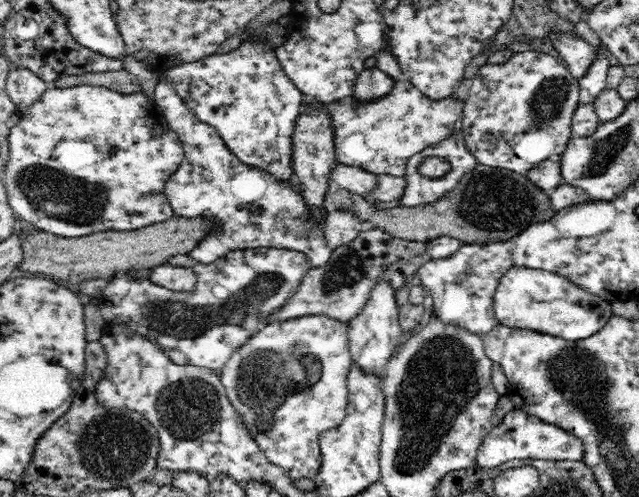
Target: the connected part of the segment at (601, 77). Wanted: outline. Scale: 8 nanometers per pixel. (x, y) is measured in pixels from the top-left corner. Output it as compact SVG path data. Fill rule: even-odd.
M598 47L595 48L595 52L597 54L589 66L587 74L578 79L578 84L581 86L580 103L591 106L597 102L598 96L607 88L607 72L610 68L608 59L599 54Z

